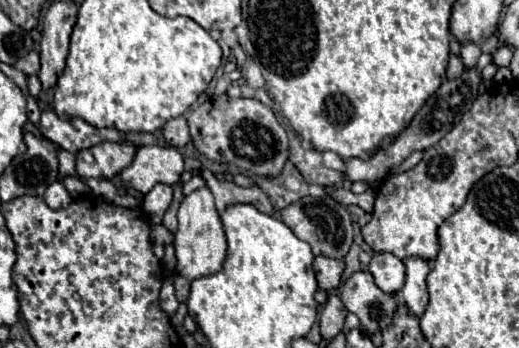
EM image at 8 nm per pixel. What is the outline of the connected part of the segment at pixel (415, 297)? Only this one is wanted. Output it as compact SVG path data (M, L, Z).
M410 256L404 260L406 266L406 284L402 288L402 296L410 314L422 316L428 306L428 284L426 276L430 274L430 262L420 256Z

